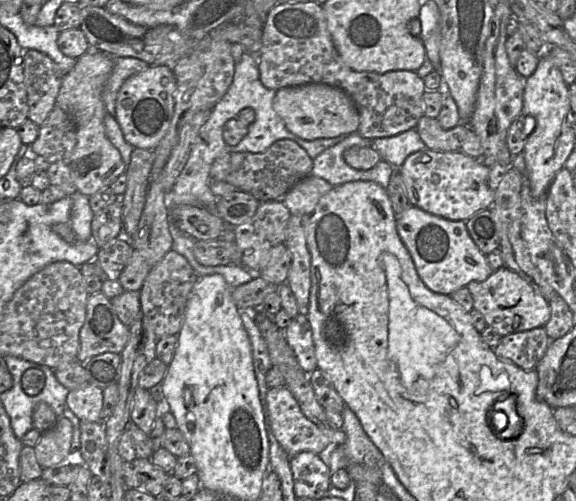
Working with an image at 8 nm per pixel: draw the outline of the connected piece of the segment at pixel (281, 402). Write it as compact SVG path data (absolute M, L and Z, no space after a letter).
M287 387L268 390L266 394L266 416L276 440L291 458L303 451L320 454L345 443L347 436L341 430L321 429L310 421L301 411L300 406Z

